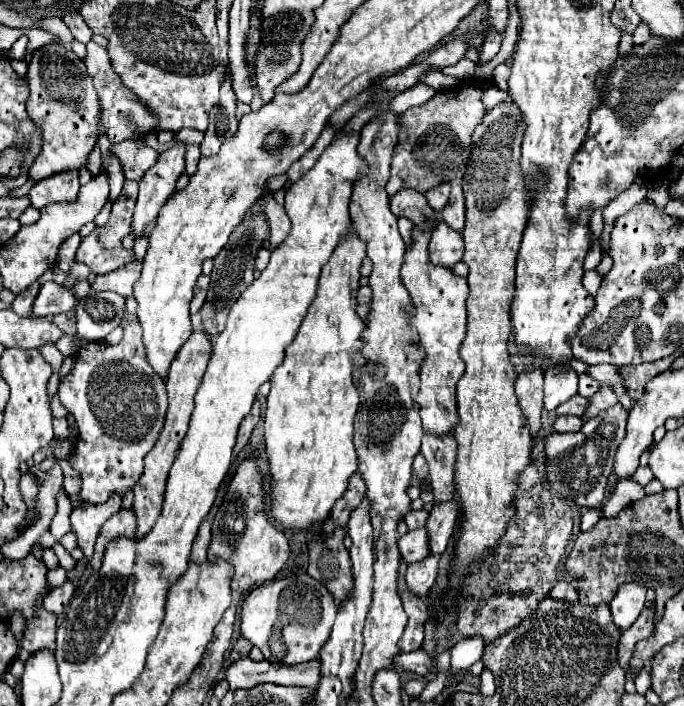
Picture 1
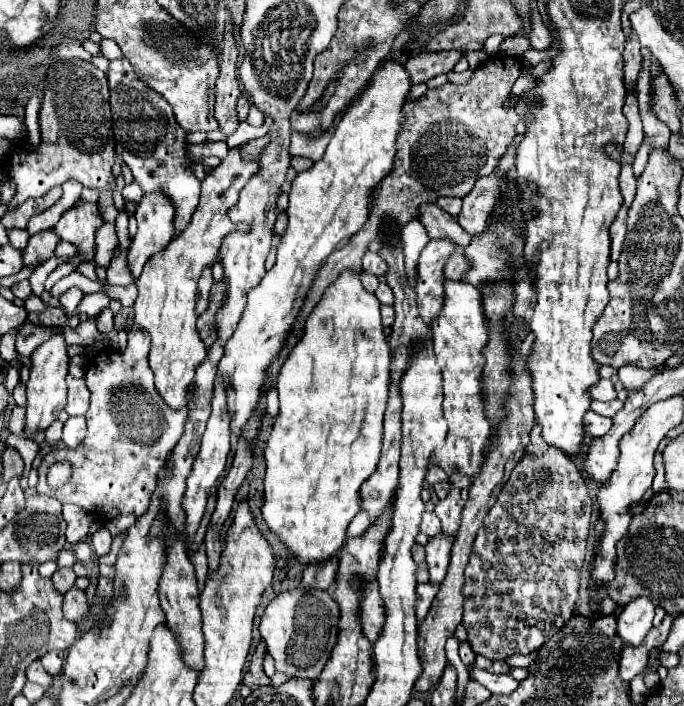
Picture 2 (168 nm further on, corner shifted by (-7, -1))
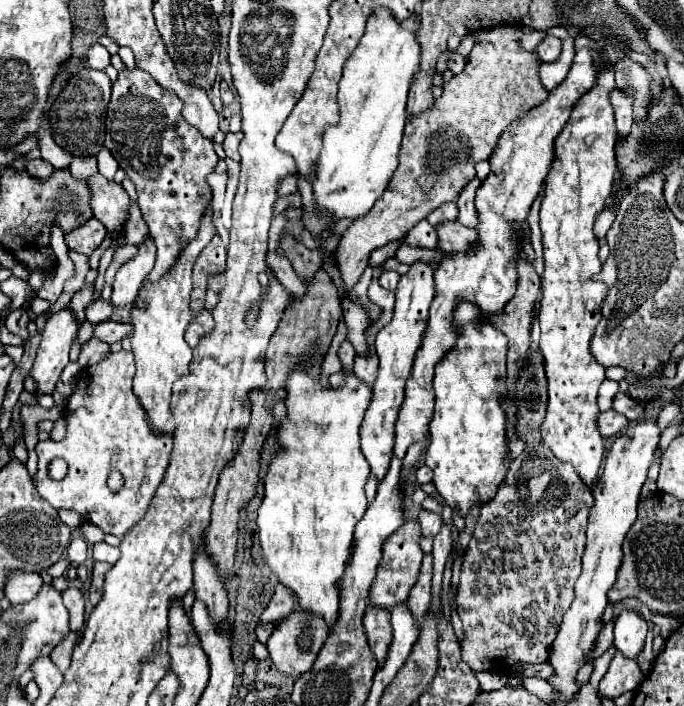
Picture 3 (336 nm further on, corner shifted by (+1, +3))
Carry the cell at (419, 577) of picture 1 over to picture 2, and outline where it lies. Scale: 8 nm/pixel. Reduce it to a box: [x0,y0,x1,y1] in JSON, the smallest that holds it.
[414,583,438,623]

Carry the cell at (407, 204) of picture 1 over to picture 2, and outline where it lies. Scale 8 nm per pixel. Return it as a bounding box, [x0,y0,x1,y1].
[420,205,470,247]

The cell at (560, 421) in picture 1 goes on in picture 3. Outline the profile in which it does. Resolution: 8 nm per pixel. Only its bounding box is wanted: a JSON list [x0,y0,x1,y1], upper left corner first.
[598,411,628,437]

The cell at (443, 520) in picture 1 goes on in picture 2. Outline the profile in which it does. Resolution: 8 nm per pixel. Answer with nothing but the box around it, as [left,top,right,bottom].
[426,533,452,585]

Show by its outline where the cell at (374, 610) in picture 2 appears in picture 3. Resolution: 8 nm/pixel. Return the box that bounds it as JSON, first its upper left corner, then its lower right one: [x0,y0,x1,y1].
[364,605,390,665]

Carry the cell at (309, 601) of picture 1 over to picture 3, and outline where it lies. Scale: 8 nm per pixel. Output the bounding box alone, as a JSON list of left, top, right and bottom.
[266,609,328,677]

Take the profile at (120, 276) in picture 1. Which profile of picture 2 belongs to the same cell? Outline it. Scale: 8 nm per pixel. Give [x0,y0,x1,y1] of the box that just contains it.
[108,243,132,285]

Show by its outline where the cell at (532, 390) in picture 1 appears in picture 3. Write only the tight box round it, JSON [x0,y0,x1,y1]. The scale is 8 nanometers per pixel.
[456,451,592,671]

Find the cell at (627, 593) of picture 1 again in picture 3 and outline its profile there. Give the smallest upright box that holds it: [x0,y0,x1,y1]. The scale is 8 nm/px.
[614,609,648,659]

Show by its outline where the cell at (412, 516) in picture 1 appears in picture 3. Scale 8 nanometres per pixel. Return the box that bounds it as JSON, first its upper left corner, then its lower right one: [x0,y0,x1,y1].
[418,511,442,537]

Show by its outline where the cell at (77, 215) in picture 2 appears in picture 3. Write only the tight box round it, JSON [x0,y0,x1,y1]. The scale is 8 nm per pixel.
[64,217,106,255]

